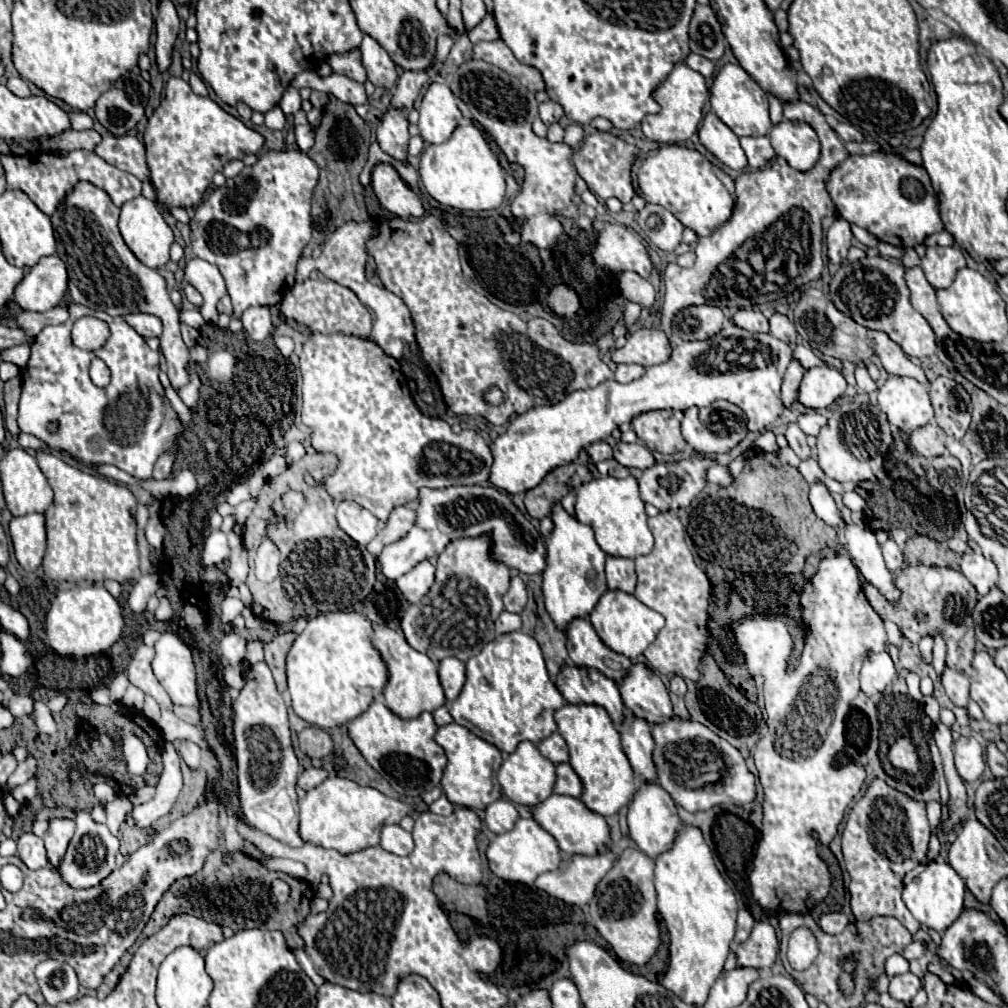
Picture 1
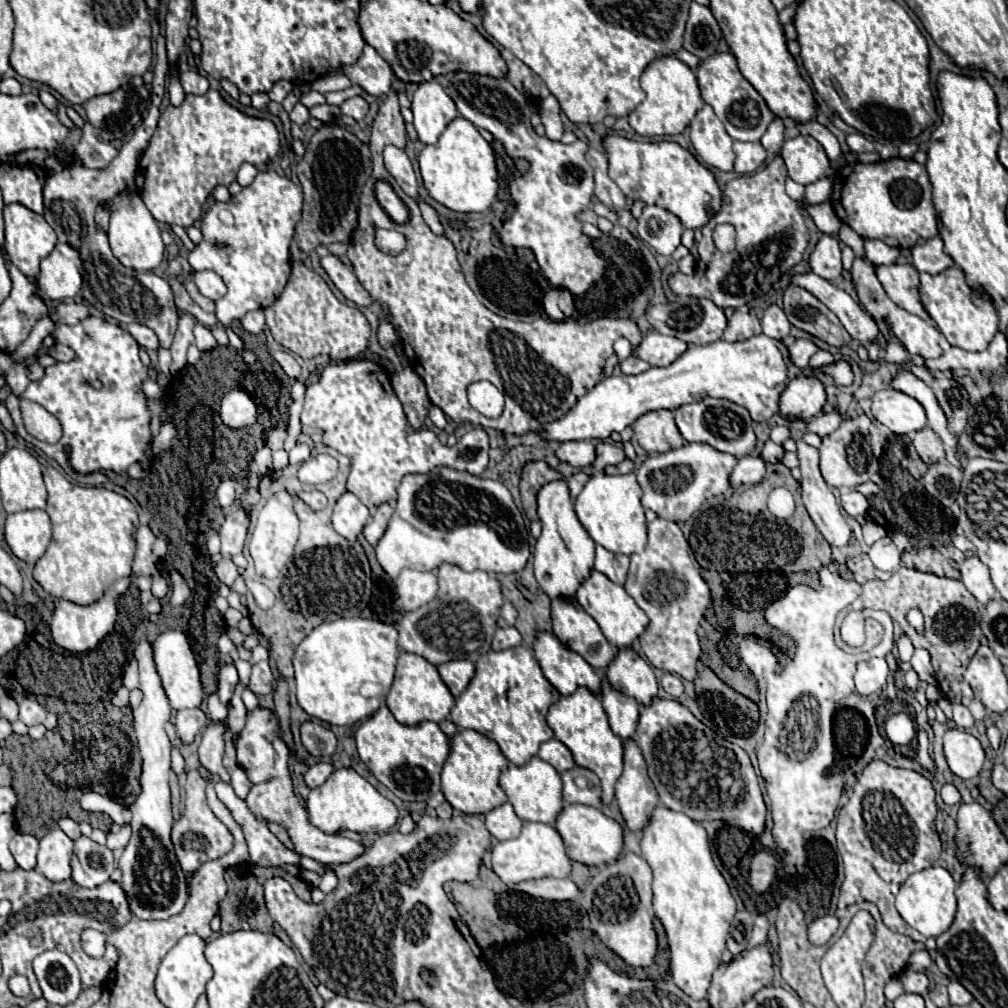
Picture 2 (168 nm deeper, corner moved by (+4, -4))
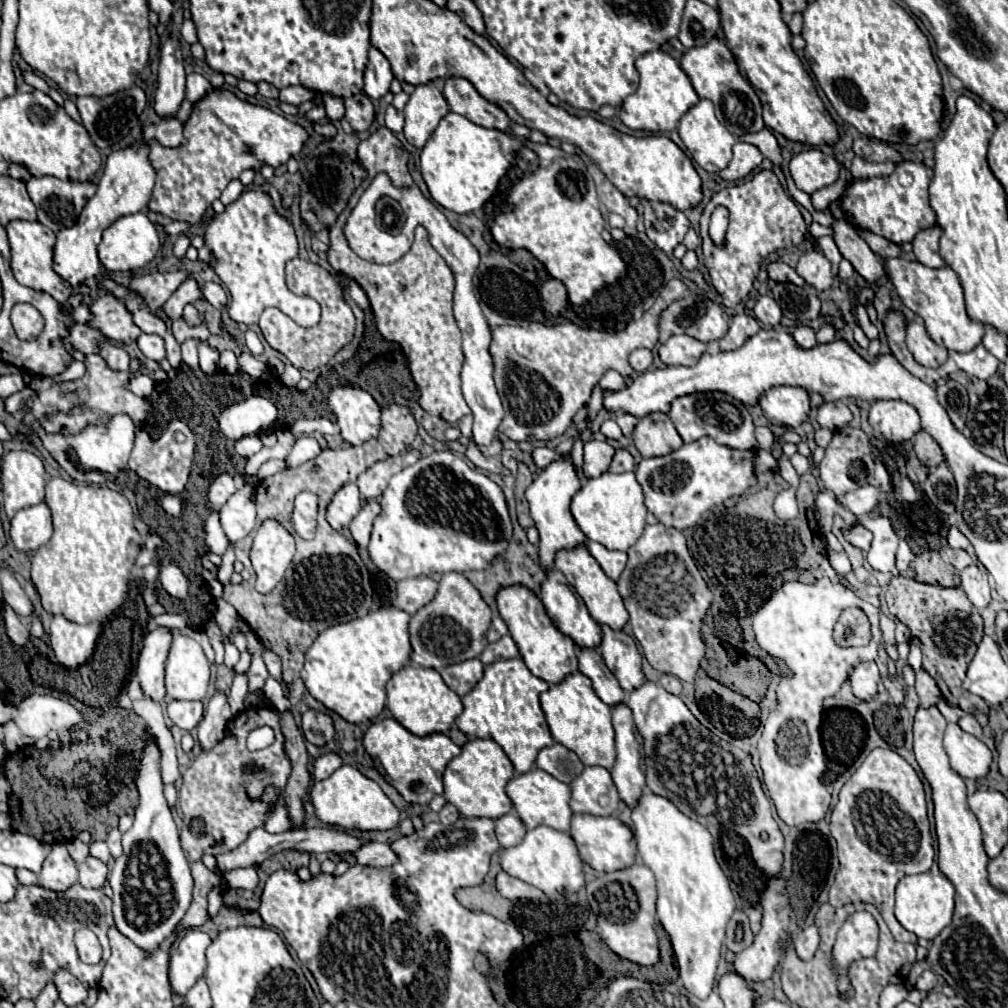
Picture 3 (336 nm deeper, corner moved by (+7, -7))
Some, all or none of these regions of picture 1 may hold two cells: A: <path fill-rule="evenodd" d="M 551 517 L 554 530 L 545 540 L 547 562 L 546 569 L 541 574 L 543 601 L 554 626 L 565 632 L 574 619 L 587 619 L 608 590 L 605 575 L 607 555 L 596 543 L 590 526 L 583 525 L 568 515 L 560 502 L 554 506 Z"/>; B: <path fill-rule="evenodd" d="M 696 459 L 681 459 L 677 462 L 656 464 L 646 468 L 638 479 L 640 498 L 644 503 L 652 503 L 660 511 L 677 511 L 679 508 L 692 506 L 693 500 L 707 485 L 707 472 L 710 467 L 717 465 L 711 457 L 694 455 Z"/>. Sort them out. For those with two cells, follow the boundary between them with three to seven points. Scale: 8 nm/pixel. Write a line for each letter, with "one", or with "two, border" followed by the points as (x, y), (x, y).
A: one
B: one

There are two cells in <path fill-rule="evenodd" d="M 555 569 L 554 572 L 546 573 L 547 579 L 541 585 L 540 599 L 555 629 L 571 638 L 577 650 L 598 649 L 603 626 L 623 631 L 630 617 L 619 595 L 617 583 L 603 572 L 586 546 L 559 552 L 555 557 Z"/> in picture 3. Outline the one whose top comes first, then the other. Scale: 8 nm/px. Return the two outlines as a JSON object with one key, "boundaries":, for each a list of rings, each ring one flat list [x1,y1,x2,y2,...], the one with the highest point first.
{"boundaries":[[[586,546,559,552,555,557,555,569,562,572,567,578,569,587,583,600,591,618,600,624,600,627,608,626,611,630,623,631,630,617,619,595,617,583,603,572,595,558,589,554]],[[557,569,546,573,547,579,541,585,540,599,547,617,559,630,560,634,568,636,575,643,577,650,582,648,598,649,602,641,602,627,591,618,583,600,569,587,567,578]]]}

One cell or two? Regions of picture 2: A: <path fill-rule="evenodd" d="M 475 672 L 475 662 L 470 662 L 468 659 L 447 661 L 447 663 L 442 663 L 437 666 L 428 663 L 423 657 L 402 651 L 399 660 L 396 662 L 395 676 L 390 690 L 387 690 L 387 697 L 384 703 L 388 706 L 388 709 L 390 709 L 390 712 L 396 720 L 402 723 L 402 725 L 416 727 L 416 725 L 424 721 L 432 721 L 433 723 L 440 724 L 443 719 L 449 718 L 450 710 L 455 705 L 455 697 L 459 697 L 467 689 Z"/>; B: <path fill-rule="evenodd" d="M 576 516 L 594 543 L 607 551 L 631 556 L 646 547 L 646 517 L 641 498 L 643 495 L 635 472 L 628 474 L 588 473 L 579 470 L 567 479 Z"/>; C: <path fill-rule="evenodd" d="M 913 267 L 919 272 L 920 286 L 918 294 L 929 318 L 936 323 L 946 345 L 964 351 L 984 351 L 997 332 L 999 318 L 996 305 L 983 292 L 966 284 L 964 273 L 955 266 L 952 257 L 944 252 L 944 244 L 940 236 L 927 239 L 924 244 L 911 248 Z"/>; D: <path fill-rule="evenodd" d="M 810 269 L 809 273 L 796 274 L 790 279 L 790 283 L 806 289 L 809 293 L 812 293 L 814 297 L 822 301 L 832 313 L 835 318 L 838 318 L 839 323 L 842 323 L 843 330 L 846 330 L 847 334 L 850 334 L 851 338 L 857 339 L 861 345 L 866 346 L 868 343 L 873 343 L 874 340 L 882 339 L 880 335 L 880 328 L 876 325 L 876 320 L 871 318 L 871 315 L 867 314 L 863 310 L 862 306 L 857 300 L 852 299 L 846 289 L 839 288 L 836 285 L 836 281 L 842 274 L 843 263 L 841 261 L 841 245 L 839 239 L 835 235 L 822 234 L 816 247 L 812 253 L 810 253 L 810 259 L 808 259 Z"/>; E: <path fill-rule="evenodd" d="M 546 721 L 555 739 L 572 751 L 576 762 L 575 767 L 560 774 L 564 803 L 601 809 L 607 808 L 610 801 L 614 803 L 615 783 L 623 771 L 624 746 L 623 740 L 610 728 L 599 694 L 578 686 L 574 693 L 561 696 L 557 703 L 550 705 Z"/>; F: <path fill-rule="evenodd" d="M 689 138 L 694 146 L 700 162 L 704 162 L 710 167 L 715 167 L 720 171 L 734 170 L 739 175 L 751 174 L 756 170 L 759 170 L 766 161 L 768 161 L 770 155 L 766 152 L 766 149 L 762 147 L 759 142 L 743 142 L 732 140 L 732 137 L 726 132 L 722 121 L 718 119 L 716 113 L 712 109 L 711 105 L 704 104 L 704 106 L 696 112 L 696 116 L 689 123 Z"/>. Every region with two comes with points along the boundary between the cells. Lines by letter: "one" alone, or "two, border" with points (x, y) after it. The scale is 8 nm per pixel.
A: two, border (437, 666), (437, 672), (441, 680), (454, 697)
B: two, border (590, 473), (582, 487), (574, 500)
C: two, border (954, 266), (948, 266), (935, 274), (919, 272)
D: two, border (811, 272), (823, 278), (835, 283)
E: two, border (576, 766), (589, 768), (597, 776), (600, 781), (601, 799), (604, 807)
F: two, border (733, 140), (732, 150), (735, 155), (733, 169)

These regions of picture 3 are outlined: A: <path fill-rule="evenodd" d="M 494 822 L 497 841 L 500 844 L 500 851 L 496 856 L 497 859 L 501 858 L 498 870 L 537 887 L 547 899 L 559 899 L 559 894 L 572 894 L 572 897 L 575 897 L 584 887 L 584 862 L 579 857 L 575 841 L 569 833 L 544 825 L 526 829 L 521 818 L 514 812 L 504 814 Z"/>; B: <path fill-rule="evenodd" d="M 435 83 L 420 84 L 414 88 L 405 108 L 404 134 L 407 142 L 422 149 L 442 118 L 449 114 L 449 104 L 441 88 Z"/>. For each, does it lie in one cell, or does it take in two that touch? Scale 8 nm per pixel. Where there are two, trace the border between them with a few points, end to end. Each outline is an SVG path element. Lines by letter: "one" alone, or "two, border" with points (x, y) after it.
A: two, border (527, 829), (523, 837), (516, 844), (500, 849)
B: one

